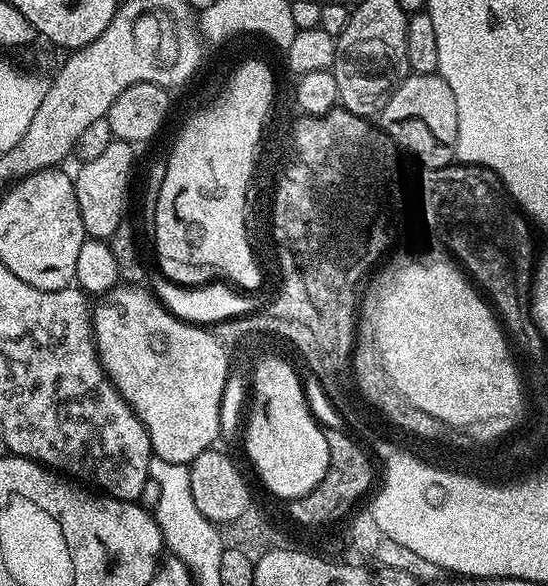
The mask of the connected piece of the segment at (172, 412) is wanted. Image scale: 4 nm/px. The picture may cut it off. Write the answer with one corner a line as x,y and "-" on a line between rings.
121,283
104,294
102,301
98,309
96,306
92,310
91,326
105,376
145,425
156,460
189,465
203,450
214,448
218,440
219,403
231,372
230,363
221,357
221,349
208,328
169,313
148,288

